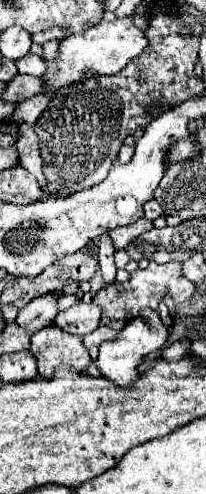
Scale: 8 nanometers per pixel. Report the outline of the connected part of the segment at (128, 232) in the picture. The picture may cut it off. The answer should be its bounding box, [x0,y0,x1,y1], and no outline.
[111,217,153,249]

